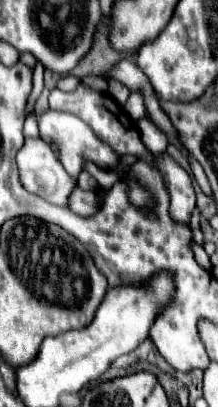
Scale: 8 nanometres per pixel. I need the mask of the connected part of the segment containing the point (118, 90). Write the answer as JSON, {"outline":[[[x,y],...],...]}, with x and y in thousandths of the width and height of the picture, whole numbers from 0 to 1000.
{"outline":[[[505,197],[495,211],[495,231],[550,258],[569,258],[592,241],[596,221],[560,204]]]}

